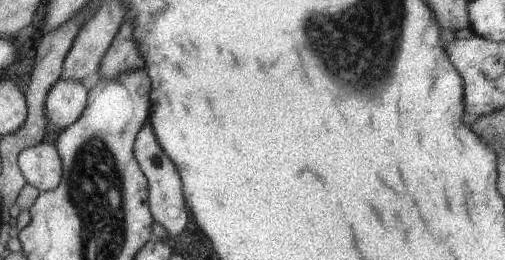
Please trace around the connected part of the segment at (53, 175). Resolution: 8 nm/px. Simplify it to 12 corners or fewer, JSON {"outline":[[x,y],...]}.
{"outline":[[47,142],[22,149],[17,165],[38,191],[55,189],[61,160]]}

